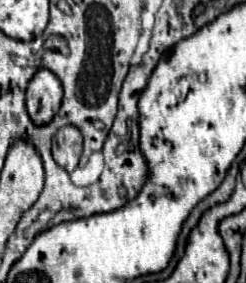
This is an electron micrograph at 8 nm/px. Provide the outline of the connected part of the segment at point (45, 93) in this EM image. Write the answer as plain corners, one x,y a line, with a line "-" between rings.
39,69
27,87
27,111
33,123
49,123
59,111
63,99
63,85
49,69

